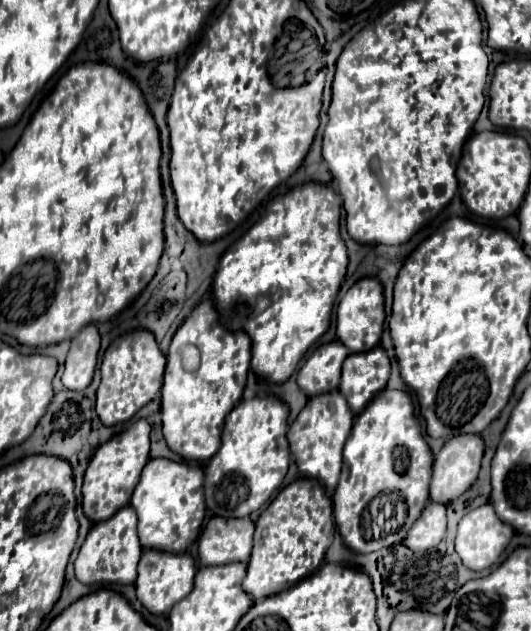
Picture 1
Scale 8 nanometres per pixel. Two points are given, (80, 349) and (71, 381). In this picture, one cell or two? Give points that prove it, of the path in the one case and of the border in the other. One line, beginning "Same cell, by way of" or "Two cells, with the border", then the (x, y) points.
Same cell, by way of (71, 365)

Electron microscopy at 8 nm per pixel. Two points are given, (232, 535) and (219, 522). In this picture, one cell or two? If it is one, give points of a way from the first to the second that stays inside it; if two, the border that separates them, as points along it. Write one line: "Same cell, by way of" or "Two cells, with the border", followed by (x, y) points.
Same cell, by way of (225, 530)

